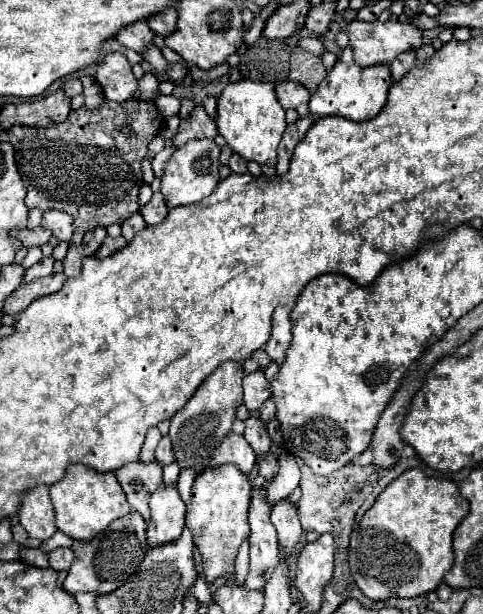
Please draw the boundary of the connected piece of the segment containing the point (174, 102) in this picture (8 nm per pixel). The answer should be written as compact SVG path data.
M159 95L157 99L155 99L155 105L157 105L157 109L159 109L159 113L167 119L167 117L173 117L173 115L177 115L179 113L179 99L175 99L173 95Z

